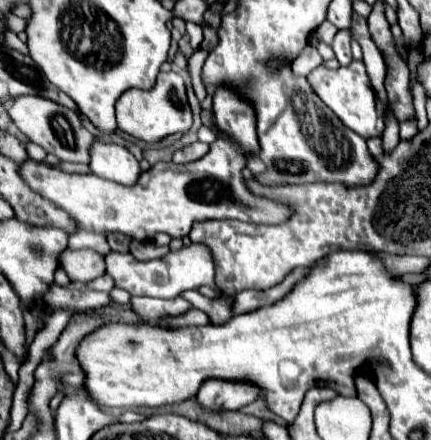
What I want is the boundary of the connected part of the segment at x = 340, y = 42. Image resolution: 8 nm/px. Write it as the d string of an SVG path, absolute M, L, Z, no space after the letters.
M349 30L338 31L334 36L334 42L332 42L332 50L334 50L336 60L340 62L340 66L348 66L352 62L351 36Z

